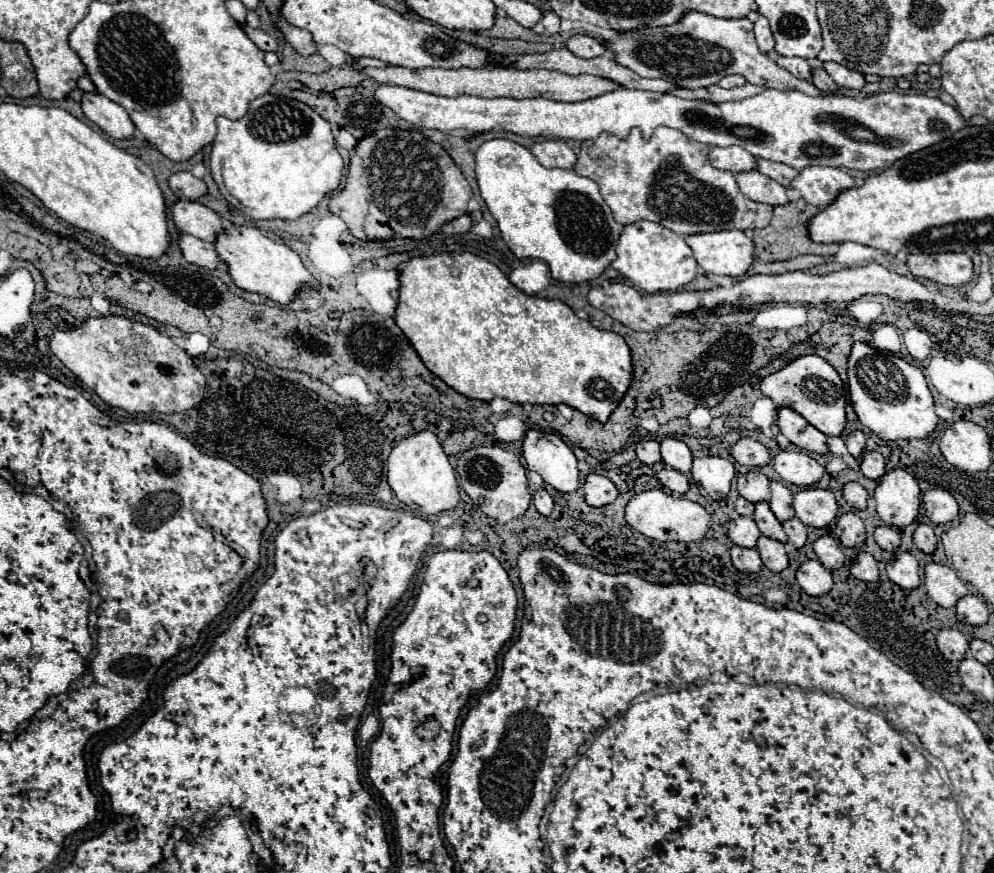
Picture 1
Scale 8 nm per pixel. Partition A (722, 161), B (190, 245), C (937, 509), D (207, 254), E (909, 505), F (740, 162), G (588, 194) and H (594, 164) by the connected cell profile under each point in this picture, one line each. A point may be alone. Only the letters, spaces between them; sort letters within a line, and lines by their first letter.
A F
B D
C
E
G
H

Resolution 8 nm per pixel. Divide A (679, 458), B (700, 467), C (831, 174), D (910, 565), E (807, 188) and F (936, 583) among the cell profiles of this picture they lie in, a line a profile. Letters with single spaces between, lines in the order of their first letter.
A
B
C E
D
F

